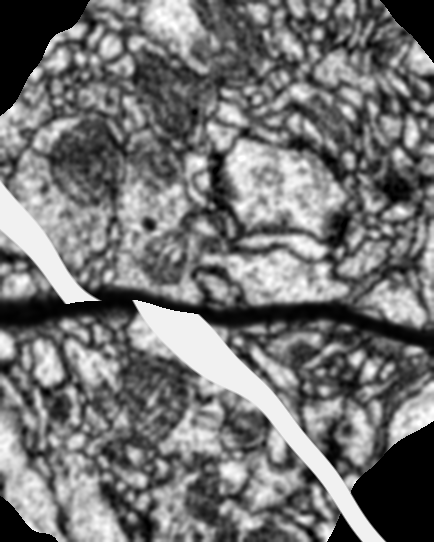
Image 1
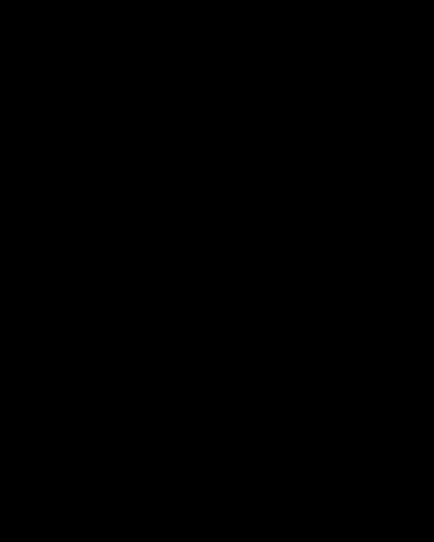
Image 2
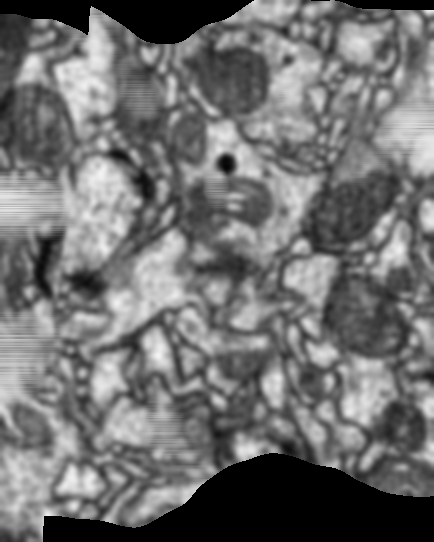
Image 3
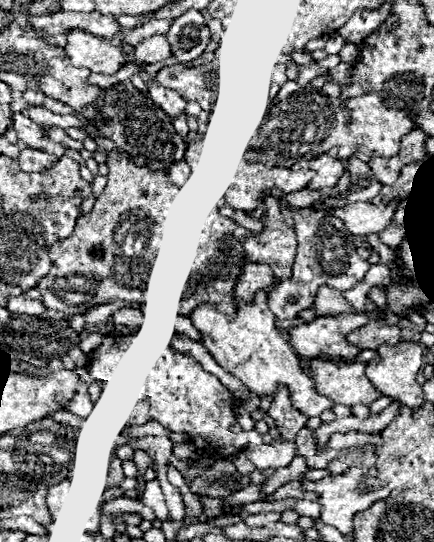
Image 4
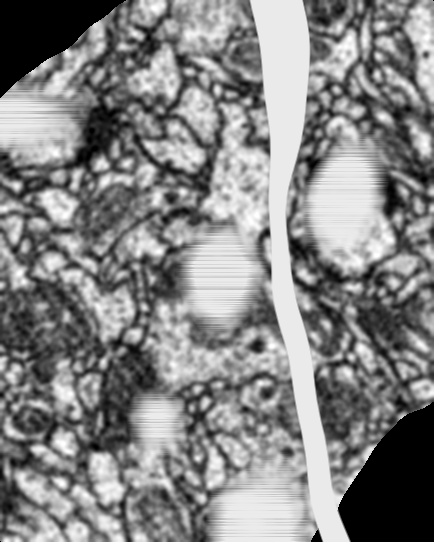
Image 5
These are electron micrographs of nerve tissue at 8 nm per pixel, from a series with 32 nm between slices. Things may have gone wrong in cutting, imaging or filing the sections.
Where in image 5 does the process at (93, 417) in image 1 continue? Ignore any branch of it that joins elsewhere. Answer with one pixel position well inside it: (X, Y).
(14, 373)

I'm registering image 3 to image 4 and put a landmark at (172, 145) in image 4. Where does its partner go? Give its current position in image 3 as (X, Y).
(332, 238)

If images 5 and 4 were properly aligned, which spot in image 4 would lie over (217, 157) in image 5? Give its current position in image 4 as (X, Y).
(293, 359)

